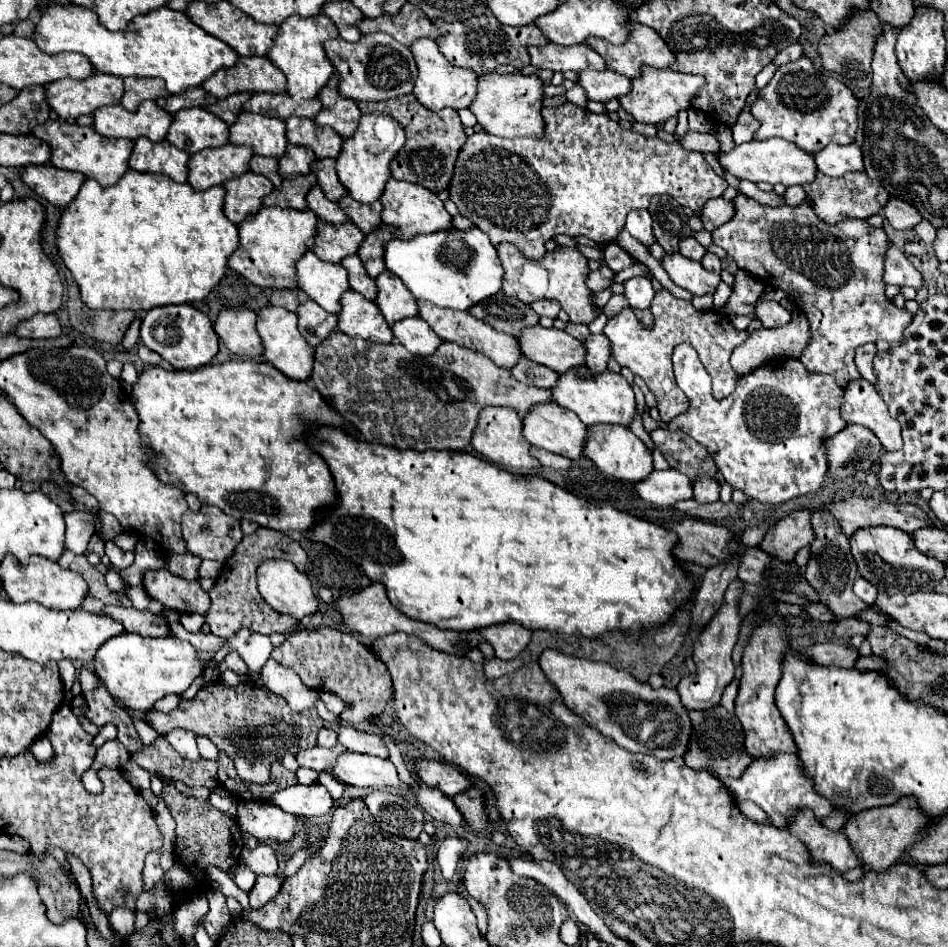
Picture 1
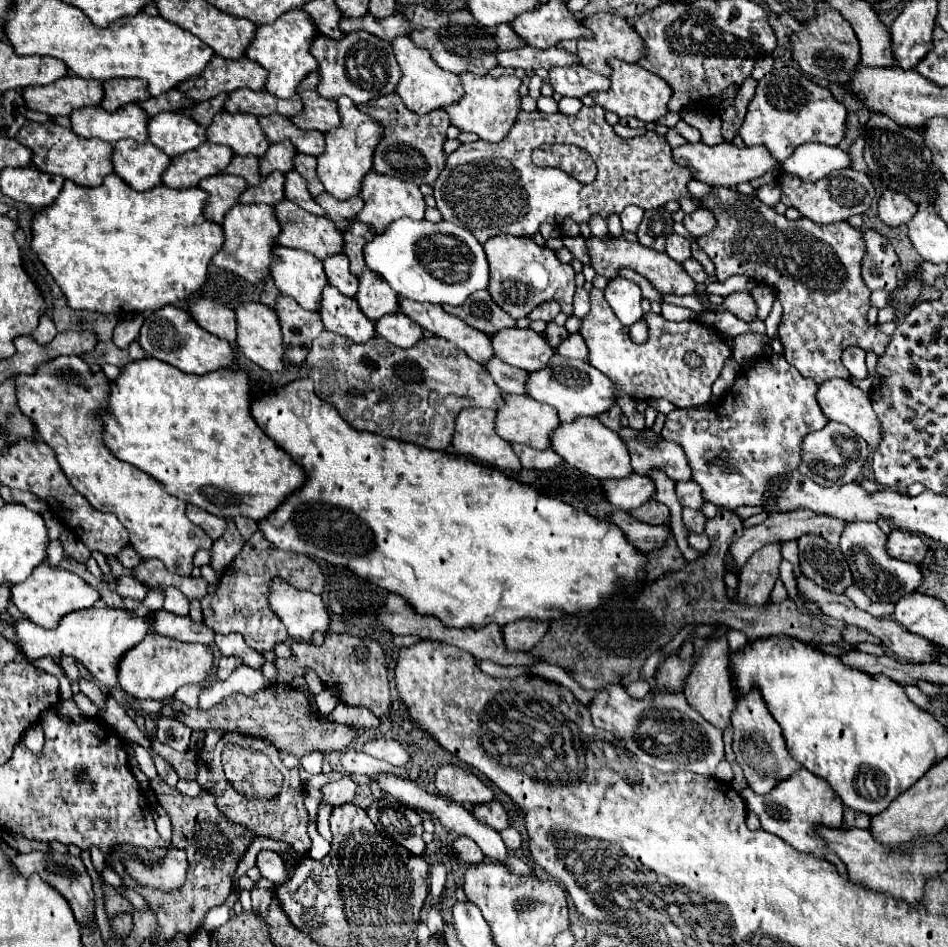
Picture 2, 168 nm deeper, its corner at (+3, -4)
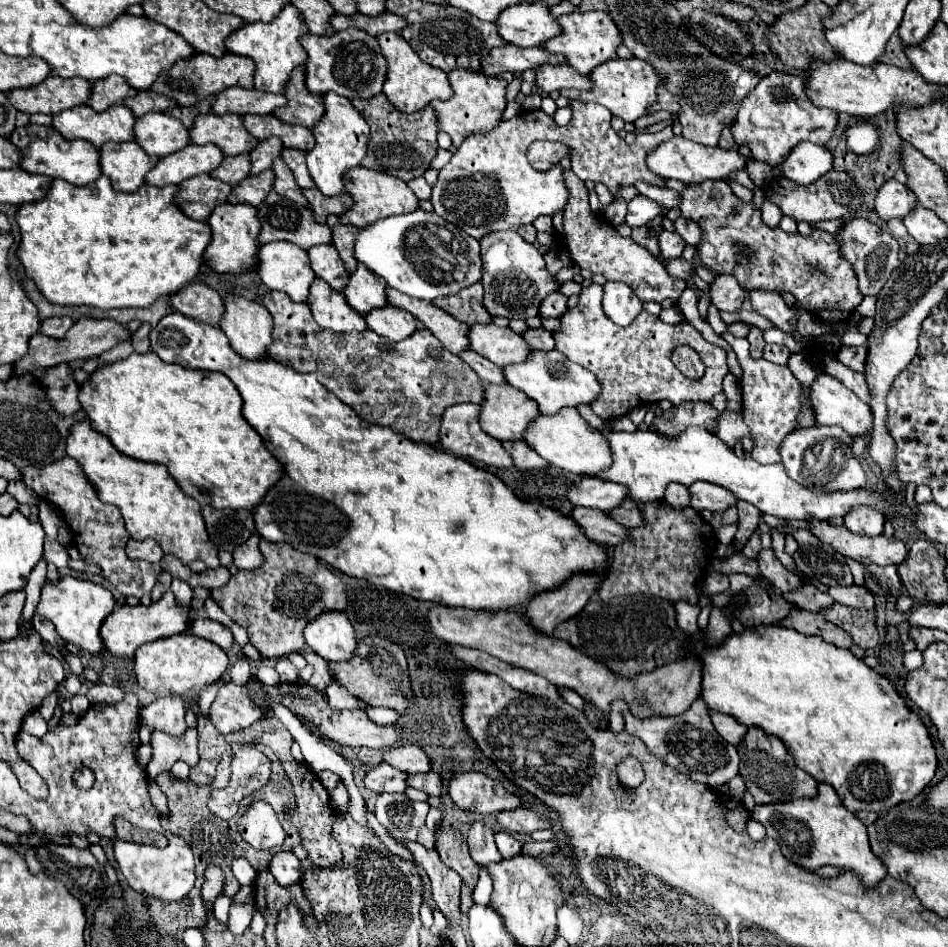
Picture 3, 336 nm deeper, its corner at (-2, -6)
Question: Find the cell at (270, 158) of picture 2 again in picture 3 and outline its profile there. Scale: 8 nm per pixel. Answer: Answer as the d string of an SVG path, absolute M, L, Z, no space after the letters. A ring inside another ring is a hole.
M270 136L270 138L262 140L262 142L258 142L258 146L250 152L250 162L252 162L250 174L258 174L258 172L270 168L270 160L280 156L282 148L284 146L276 136Z

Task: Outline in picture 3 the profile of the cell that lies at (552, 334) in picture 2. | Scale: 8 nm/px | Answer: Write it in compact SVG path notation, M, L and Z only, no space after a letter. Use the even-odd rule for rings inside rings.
M528 328L528 330L522 334L522 338L526 340L526 344L528 344L530 350L544 350L544 352L548 352L548 350L554 348L554 338L552 338L552 334L546 332L546 330L542 330L542 328L538 328L538 330Z

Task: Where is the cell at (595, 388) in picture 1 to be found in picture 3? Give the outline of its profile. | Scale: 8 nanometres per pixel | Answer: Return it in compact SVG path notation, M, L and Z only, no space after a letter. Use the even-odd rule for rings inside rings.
M558 350L550 352L532 352L530 358L526 358L520 364L508 364L502 368L504 378L508 384L520 388L526 392L536 404L542 414L556 414L564 406L576 406L576 404L590 404L600 390L598 380L594 374L590 374L586 368L570 362L566 356L558 354Z

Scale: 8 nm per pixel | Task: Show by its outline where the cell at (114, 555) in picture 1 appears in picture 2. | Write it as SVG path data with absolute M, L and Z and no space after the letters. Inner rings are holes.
M131 546L123 548L123 550L117 554L117 560L119 560L125 568L135 568L135 566L141 562L141 558L137 556L137 552L133 552Z

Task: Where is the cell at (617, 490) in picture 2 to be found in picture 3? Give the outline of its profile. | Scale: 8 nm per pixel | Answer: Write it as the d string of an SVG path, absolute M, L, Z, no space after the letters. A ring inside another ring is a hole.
M584 476L570 488L566 498L572 506L588 506L606 512L614 506L620 506L620 502L626 498L626 490L614 482L602 482L598 478Z

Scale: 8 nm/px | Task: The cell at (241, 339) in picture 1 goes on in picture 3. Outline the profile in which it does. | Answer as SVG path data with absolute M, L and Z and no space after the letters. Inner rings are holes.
M190 282L186 288L174 292L170 302L180 314L198 322L208 322L212 326L218 326L224 310L220 294L204 282Z

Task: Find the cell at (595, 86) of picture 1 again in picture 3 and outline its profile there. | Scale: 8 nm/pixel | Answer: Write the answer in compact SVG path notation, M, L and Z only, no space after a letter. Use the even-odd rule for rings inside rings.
M544 64L536 68L536 82L534 82L542 92L552 92L552 90L562 90L562 88L576 88L576 90L586 90L590 86L590 78L578 74L572 66L568 64Z

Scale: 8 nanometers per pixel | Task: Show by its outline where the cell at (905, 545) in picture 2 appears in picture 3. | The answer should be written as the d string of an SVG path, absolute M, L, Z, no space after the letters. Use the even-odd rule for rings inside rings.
M806 518L810 532L824 544L830 544L838 554L852 558L860 564L878 564L878 566L888 566L888 564L902 564L906 560L908 550L904 548L904 542L896 538L886 538L876 536L864 536L864 534L854 534L846 526L834 526L828 520L818 520L818 518Z

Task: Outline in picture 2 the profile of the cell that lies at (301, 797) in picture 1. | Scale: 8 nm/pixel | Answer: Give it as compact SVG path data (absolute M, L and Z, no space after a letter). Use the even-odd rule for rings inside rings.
M343 776L341 780L337 782L331 782L327 784L321 794L321 804L331 804L331 806L341 806L341 804L347 804L347 802L353 802L353 796L357 792L357 784L355 780L351 780L349 776Z

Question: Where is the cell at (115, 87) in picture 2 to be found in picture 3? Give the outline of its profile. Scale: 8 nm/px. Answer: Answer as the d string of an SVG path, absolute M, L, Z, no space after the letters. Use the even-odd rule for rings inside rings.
M112 74L112 76L96 80L92 84L92 96L88 100L88 106L94 108L96 112L102 112L108 106L120 104L124 98L134 96L134 94L136 94L136 90L130 88L130 84L126 80L122 80L116 74Z

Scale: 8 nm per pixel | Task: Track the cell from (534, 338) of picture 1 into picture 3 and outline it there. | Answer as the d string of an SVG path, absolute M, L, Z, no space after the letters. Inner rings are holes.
M474 324L468 330L470 350L488 358L496 366L522 362L532 350L522 342L522 336L510 328L496 324Z

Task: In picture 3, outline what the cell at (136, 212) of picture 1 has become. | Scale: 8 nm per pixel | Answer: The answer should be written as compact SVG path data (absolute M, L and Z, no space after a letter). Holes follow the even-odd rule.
M100 176L88 186L72 186L70 182L56 178L42 200L18 208L16 222L22 238L16 256L22 262L26 276L34 280L48 302L62 306L96 306L100 310L146 308L160 296L170 296L192 282L208 246L208 224L186 218L172 202L176 192L178 186L174 184L164 188L142 184L138 192L120 194L110 186L106 176Z

